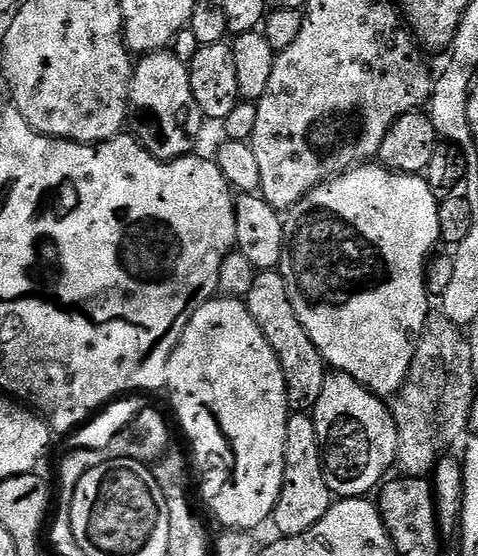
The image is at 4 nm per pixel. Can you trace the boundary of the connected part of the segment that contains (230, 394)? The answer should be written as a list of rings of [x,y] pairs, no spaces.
[[[216,296],[195,310],[195,315],[189,320],[177,348],[169,356],[165,390],[166,393],[171,393],[171,406],[175,409],[176,416],[179,417],[179,426],[187,433],[187,438],[191,441],[192,451],[190,450],[190,453],[193,455],[193,470],[194,473],[195,470],[199,473],[199,490],[203,493],[204,504],[211,509],[211,514],[220,522],[220,527],[228,530],[258,531],[258,526],[266,518],[268,521],[274,515],[275,505],[281,496],[283,477],[285,476],[285,428],[289,417],[289,407],[287,404],[287,385],[281,364],[277,360],[269,340],[265,340],[261,328],[257,328],[257,320],[253,320],[246,301]]]

